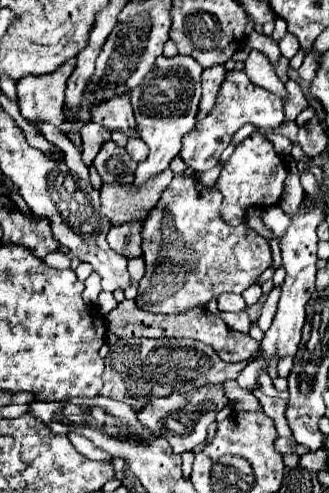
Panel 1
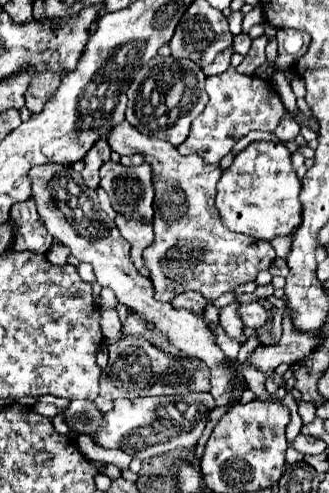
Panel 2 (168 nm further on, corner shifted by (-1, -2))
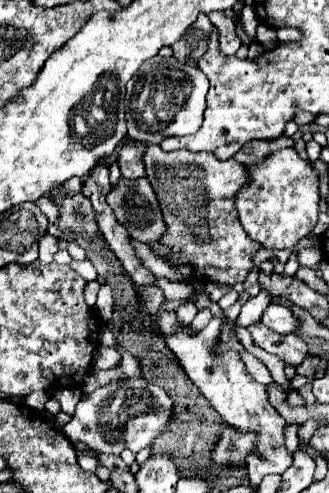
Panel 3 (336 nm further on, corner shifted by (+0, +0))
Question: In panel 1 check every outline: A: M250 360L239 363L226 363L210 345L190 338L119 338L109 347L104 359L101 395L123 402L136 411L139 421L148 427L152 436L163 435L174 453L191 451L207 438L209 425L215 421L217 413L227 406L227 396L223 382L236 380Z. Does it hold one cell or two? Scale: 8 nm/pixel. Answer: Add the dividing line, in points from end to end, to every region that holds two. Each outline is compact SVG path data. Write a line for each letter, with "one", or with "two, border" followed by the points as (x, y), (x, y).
A: two, border (221, 384), (210, 383), (187, 392), (174, 391), (168, 395), (153, 398), (136, 412)

